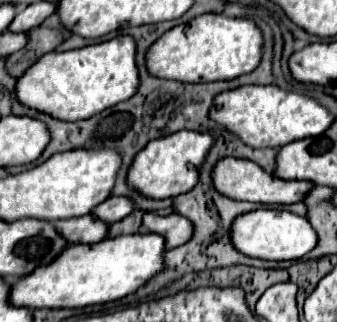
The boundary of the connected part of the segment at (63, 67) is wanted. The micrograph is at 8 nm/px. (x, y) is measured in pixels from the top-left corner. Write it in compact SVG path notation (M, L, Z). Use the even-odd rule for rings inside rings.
M116 36L108 42L84 46L70 52L50 52L42 56L16 84L16 96L28 108L56 116L58 120L84 120L130 100L140 88L136 66L136 40Z

